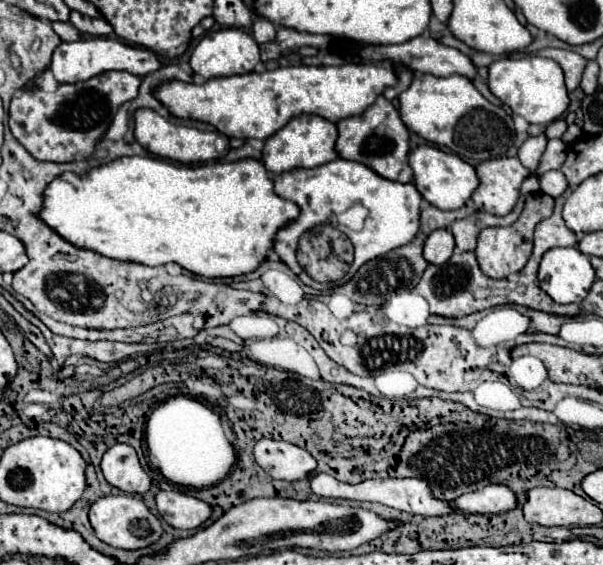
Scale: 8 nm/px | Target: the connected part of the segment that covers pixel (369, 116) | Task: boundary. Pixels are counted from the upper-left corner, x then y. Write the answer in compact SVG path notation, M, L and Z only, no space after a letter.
M379 95L377 101L369 109L365 109L361 115L341 119L337 123L337 129L339 129L339 139L337 139L339 157L359 161L371 167L377 175L391 181L409 183L413 179L413 169L409 167L409 149L411 149L409 129L401 121L399 111L383 95Z

